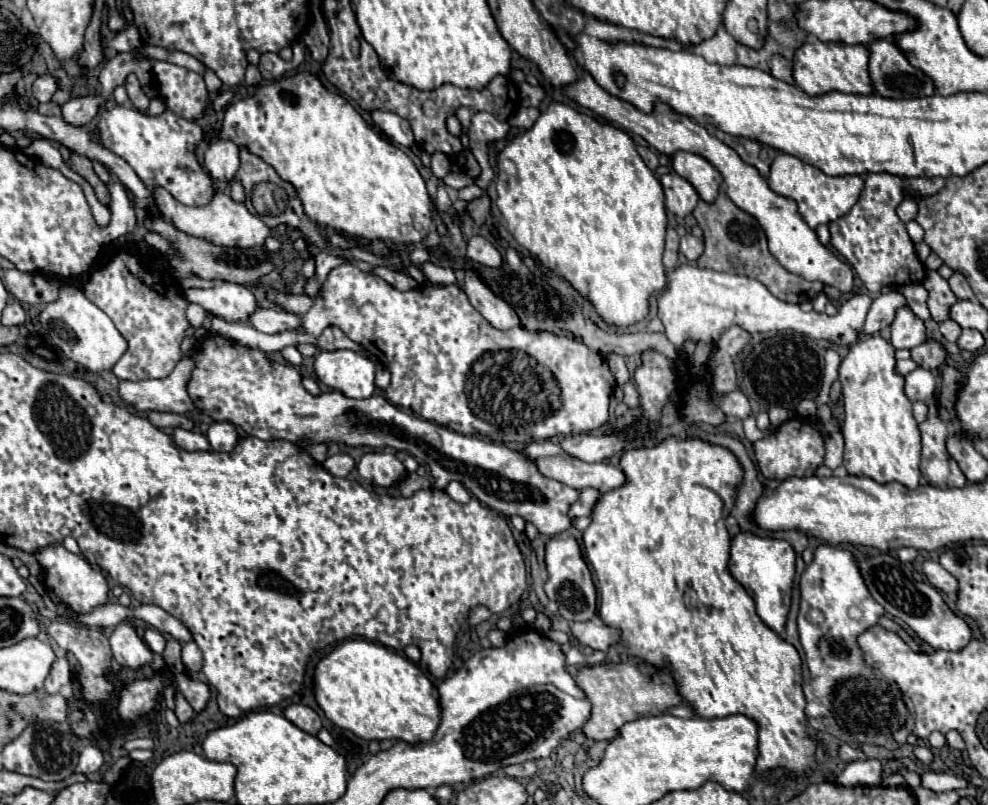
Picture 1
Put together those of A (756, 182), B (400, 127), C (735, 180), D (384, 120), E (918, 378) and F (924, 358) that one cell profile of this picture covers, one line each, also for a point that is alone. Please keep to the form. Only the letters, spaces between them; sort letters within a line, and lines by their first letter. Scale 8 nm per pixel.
A C
B D
E
F

